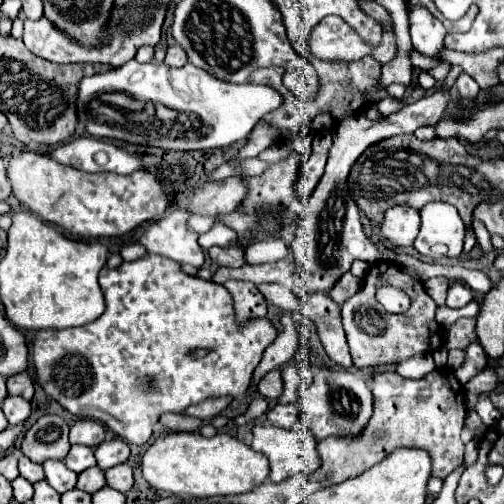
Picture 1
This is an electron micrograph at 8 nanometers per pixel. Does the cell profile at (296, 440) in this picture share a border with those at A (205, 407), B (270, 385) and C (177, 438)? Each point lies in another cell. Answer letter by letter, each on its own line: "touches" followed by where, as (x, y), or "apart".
A: apart
B: apart
C: touches (265, 457)

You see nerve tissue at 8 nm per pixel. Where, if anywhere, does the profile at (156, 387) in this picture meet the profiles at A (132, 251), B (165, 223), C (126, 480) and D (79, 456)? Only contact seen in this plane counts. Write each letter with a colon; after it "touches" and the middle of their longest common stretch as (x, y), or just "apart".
A: touches (135, 259)
B: touches (166, 256)
C: apart
D: apart

